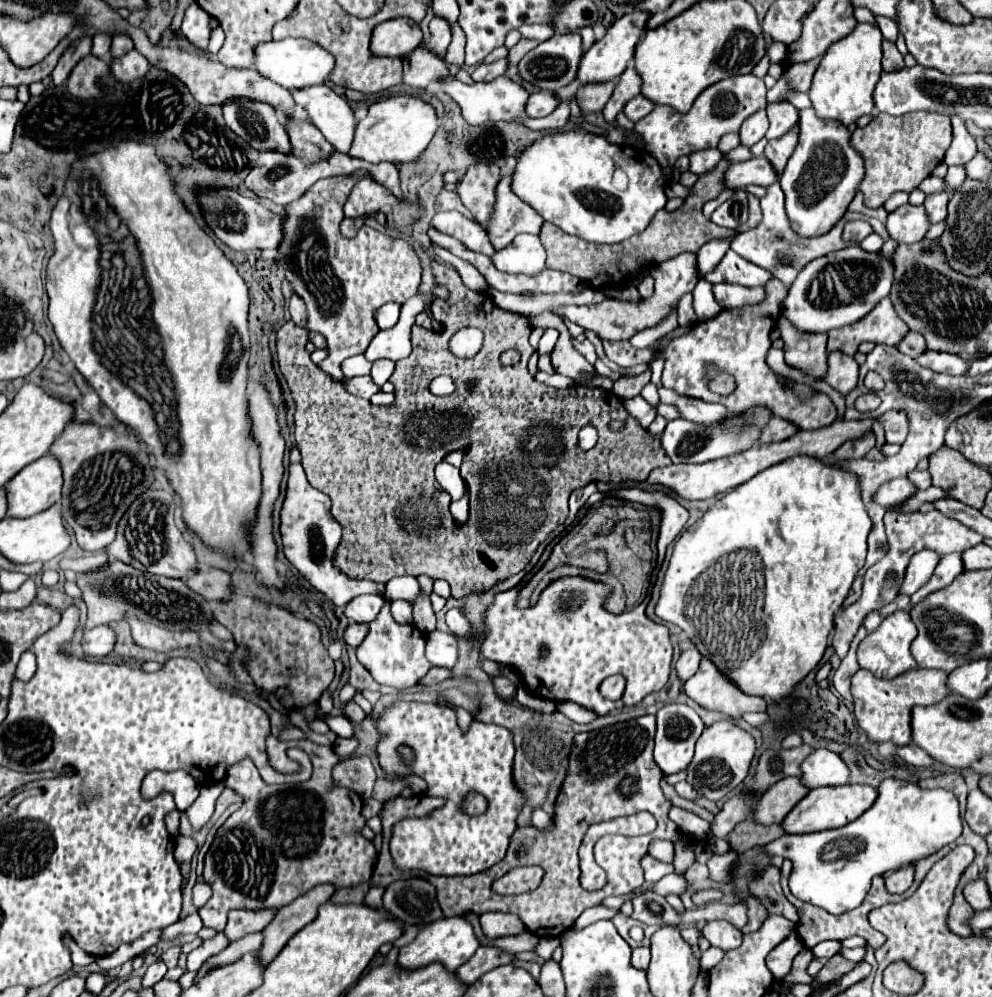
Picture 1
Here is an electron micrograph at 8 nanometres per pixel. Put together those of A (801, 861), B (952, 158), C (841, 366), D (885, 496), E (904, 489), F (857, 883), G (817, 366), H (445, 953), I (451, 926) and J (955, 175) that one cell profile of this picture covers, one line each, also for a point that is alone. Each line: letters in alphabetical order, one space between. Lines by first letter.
A F
B
C
D E
G
H I
J

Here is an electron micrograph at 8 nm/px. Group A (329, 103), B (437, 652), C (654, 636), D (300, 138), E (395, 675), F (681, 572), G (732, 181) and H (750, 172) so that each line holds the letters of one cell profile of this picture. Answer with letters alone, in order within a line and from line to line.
A
B
C
D
E
F
G H

